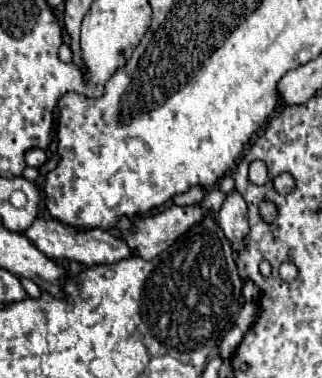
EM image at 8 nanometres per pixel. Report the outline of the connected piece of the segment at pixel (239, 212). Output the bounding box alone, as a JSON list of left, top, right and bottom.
[218,192,248,252]

